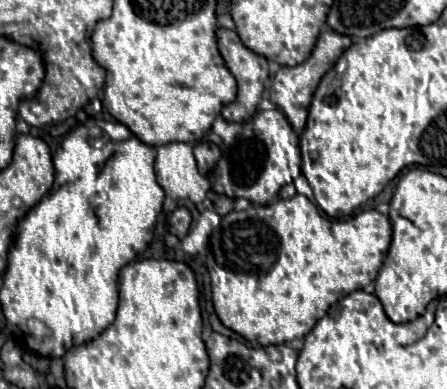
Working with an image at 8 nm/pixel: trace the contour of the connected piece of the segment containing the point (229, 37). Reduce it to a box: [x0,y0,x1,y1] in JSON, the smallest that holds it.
[217,28,269,122]

